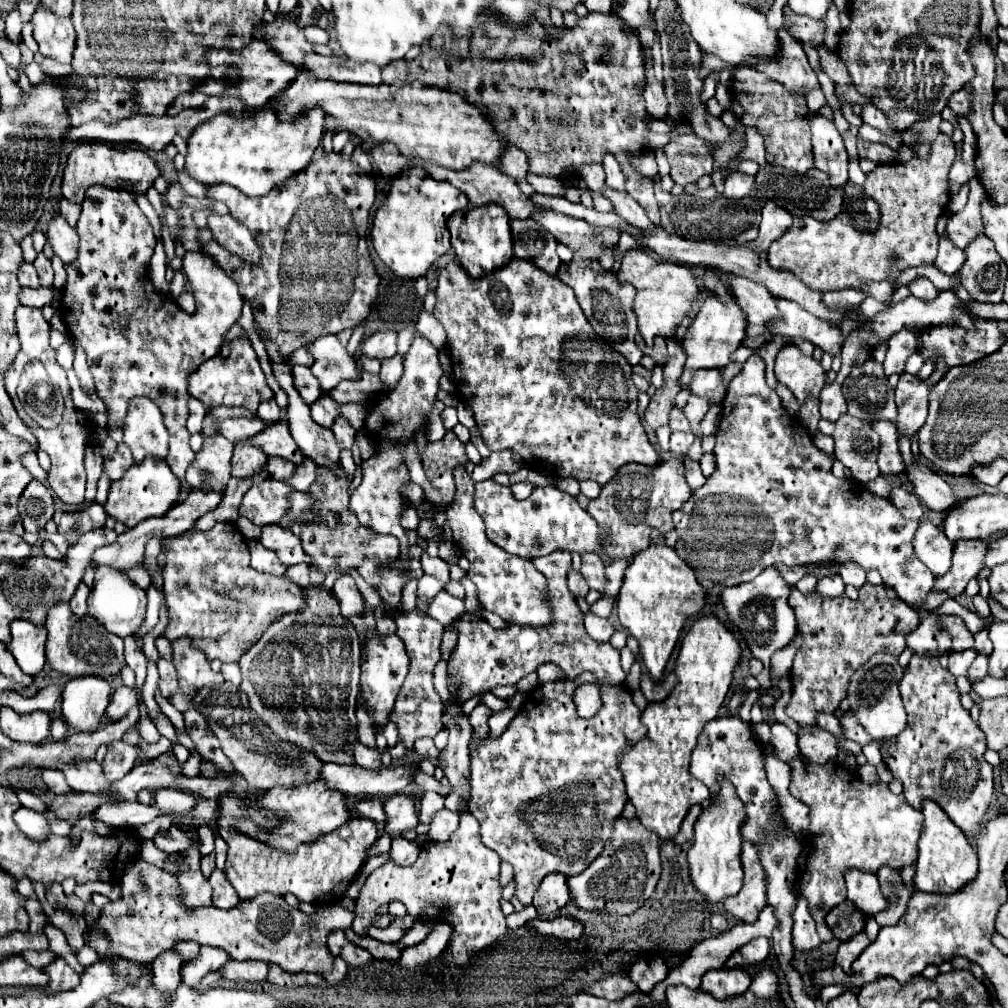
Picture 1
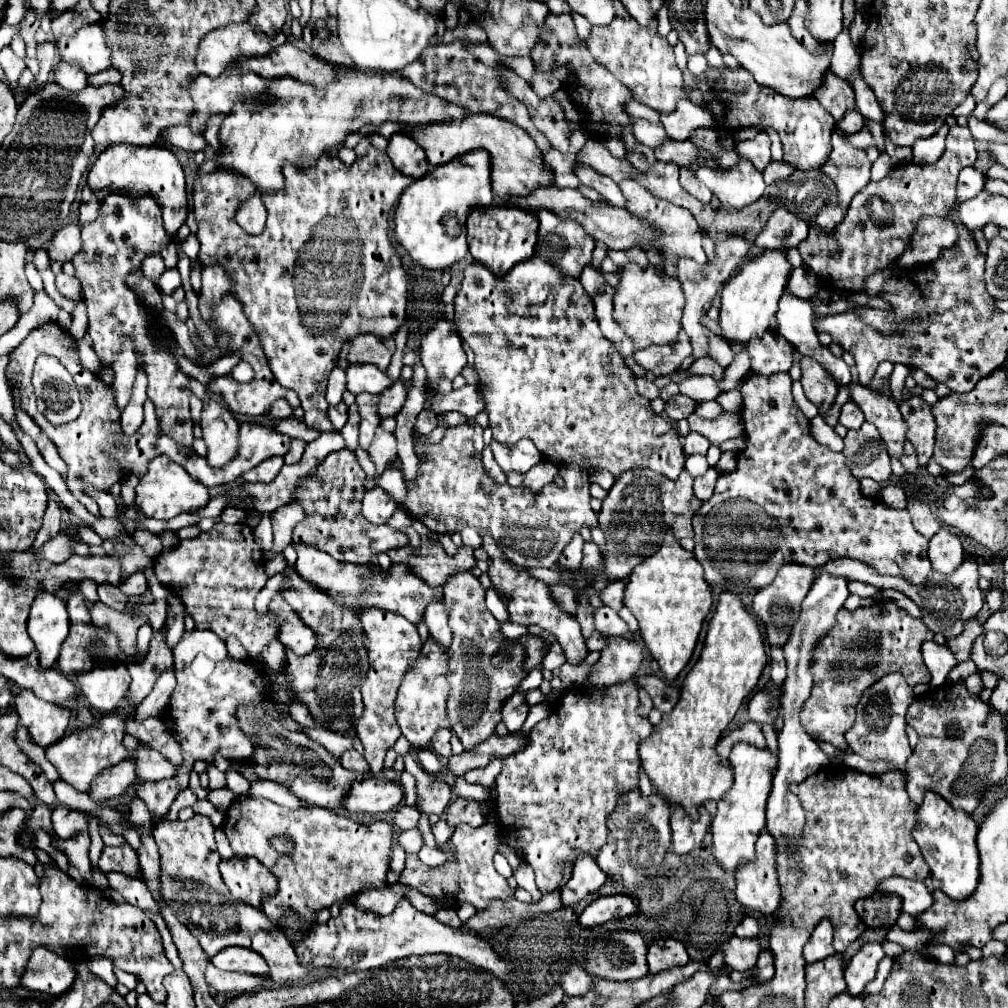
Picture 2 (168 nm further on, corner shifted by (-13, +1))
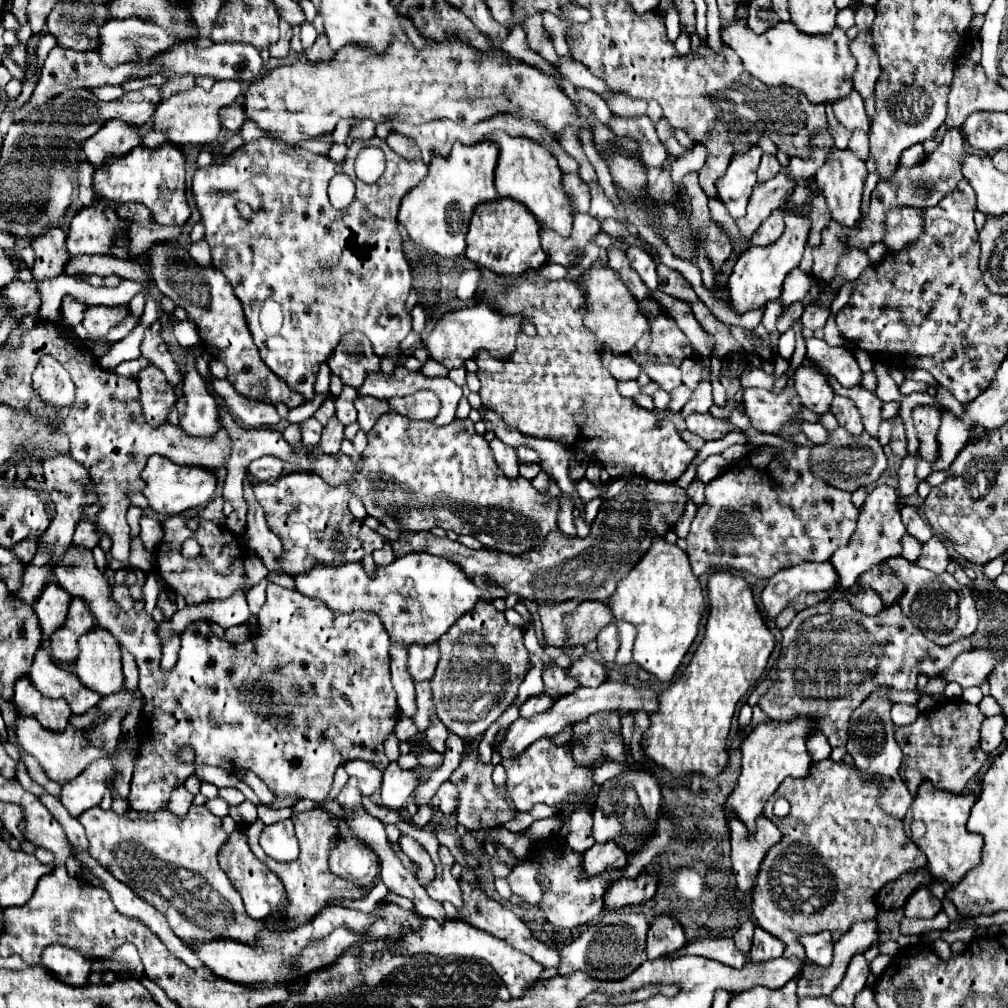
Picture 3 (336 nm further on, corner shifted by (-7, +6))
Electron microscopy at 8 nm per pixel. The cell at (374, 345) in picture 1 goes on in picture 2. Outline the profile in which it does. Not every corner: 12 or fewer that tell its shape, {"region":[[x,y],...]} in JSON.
{"region":[[375,335],[351,339],[349,363],[373,363],[385,371],[391,351]]}

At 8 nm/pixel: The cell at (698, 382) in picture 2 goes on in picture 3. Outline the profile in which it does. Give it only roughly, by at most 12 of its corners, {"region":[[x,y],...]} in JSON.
{"region":[[643,364],[663,390],[681,386],[681,370],[671,364]]}

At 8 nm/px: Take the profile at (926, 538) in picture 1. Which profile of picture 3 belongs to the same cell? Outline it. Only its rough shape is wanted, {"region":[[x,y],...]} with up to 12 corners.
{"region":[[937,536],[923,544],[915,564],[935,574],[945,572],[947,546]]}

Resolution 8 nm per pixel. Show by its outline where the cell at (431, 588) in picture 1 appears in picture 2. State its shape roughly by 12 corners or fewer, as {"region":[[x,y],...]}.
{"region":[[431,601],[425,609],[429,633],[449,649],[451,629],[443,601]]}

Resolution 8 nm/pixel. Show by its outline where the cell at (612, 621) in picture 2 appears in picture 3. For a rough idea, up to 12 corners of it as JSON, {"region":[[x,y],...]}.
{"region":[[615,624],[599,632],[597,646],[605,664],[613,664],[619,648]]}

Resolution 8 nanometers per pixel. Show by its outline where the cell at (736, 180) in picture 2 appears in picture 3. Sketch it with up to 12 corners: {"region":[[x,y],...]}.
{"region":[[759,146],[731,160],[717,182],[733,218],[745,216],[757,184]]}

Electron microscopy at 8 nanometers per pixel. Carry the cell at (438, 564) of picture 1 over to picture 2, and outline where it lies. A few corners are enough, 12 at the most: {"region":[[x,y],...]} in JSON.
{"region":[[477,577],[443,585],[447,717],[465,751],[493,735],[525,671],[523,649],[505,641]]}

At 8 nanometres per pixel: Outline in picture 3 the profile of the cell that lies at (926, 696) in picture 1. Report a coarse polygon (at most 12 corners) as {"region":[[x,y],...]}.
{"region":[[965,700],[895,726],[901,778],[961,794],[983,768],[985,714]]}

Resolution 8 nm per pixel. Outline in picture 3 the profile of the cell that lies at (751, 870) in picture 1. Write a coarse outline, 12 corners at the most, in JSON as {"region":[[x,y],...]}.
{"region":[[757,818],[755,832],[731,822],[731,862],[741,892],[751,892],[779,828]]}

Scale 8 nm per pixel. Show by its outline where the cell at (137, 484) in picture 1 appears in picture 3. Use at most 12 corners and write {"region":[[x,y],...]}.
{"region":[[151,456],[143,496],[165,516],[205,506],[217,488],[207,468]]}

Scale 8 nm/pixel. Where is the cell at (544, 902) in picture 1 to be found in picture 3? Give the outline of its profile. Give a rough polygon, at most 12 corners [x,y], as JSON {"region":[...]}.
{"region":[[595,844],[583,854],[583,872],[597,876],[627,864],[619,844]]}

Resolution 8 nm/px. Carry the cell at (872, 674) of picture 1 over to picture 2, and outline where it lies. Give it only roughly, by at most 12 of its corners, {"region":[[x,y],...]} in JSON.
{"region":[[901,673],[865,689],[847,733],[853,753],[903,767],[911,755]]}

